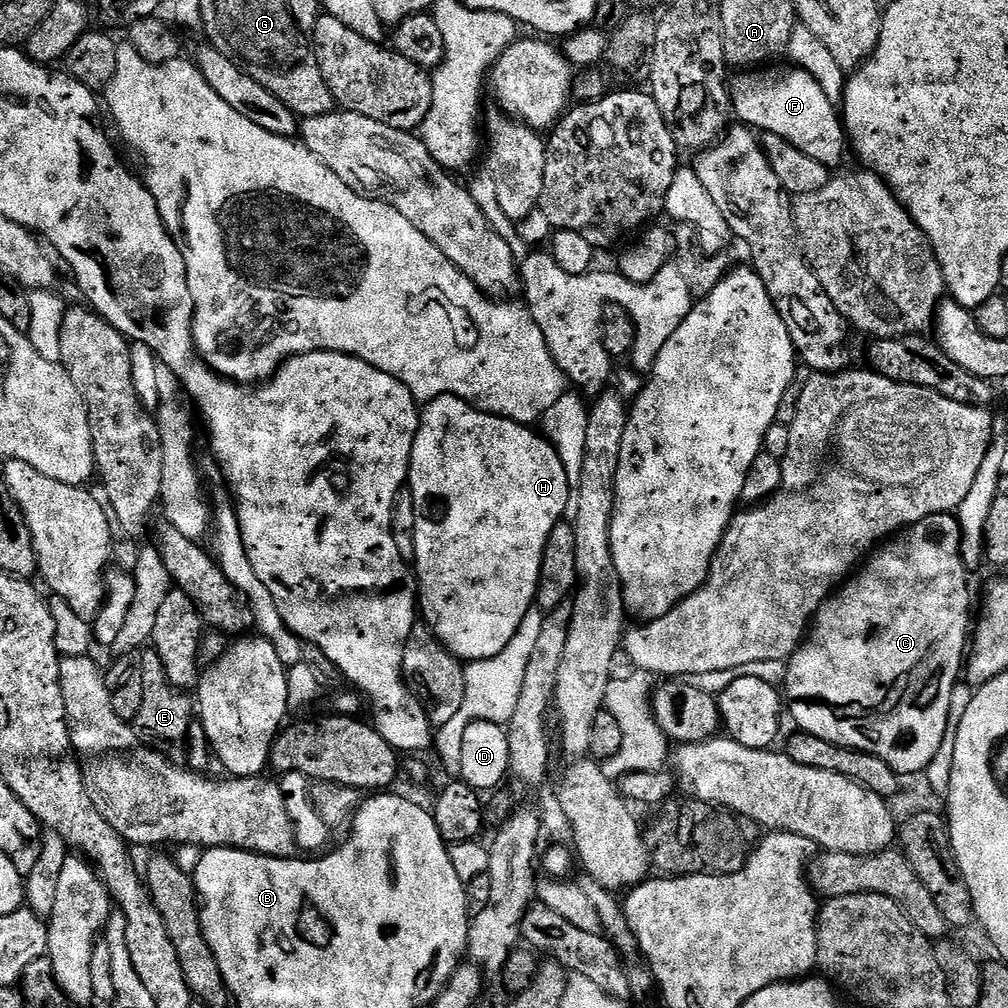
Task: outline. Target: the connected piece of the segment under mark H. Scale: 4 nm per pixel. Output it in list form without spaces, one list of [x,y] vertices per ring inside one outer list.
[[[439,396],[427,401],[420,414],[420,429],[414,438],[412,464],[408,468],[406,481],[407,491],[412,491],[412,552],[416,555],[414,575],[418,581],[418,608],[442,646],[446,646],[446,650],[450,650],[450,654],[454,654],[462,662],[485,660],[494,658],[494,654],[502,654],[510,638],[514,638],[518,626],[522,626],[522,618],[526,618],[526,614],[534,607],[536,592],[540,589],[542,558],[546,542],[550,538],[550,530],[554,530],[554,526],[561,523],[563,510],[570,498],[570,486],[562,458],[547,437],[539,431],[536,433],[536,430],[526,424],[480,412],[457,396]]]

